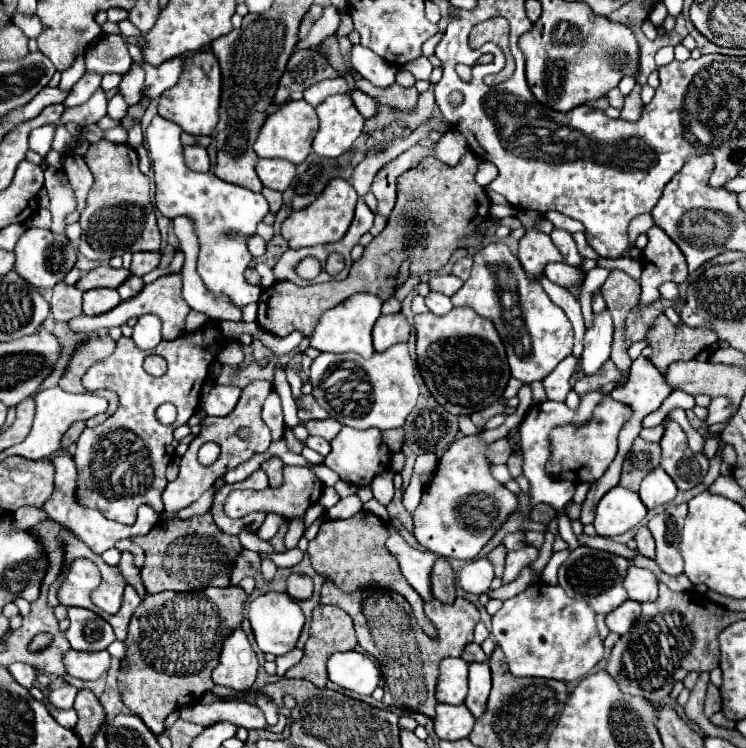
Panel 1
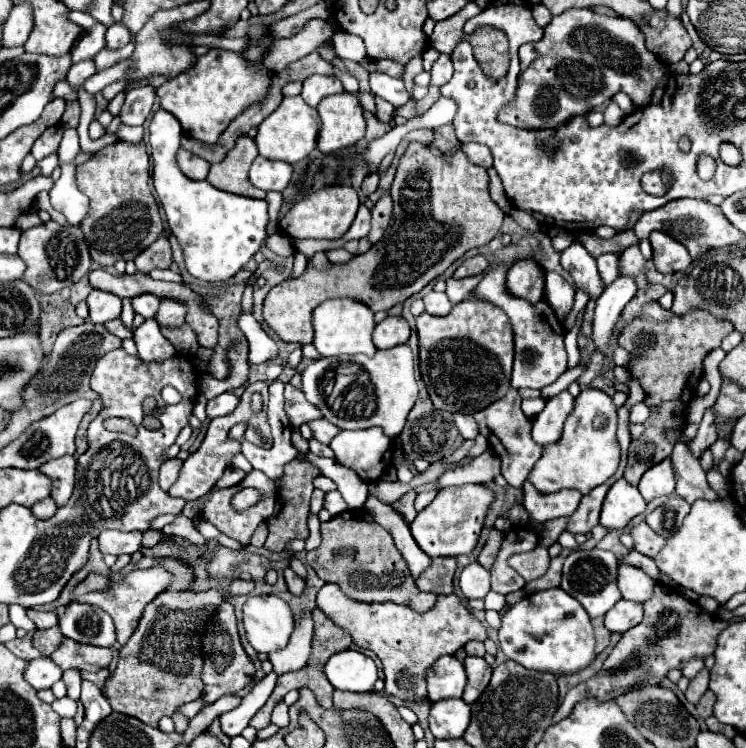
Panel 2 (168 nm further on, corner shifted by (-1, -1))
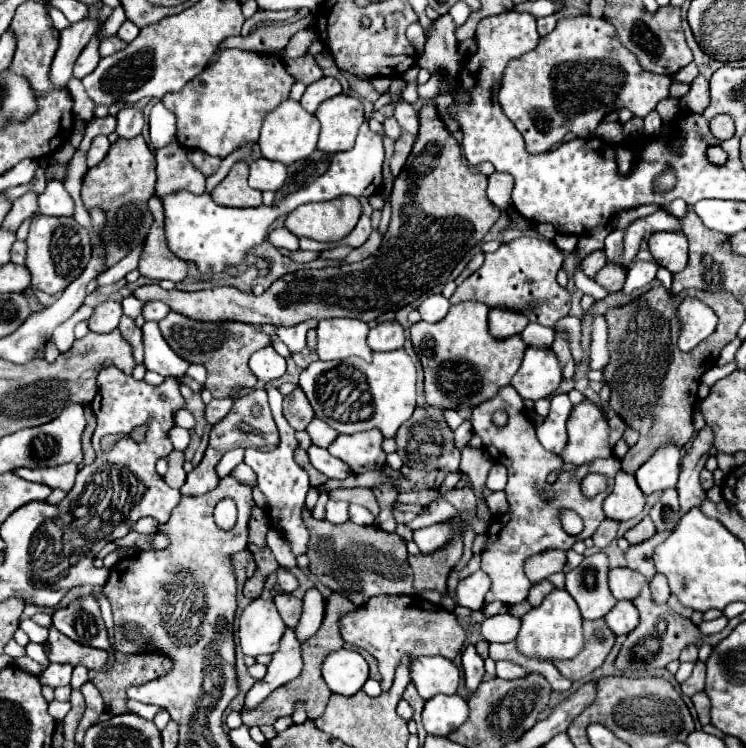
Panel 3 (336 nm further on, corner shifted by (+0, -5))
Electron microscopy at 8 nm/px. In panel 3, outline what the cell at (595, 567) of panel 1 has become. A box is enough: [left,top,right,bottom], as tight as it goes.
[565,552,615,620]

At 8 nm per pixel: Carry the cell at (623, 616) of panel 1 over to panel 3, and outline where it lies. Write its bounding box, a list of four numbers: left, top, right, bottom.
[605,600,639,636]

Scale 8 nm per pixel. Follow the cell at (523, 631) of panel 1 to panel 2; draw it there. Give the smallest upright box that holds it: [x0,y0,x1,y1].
[498,588,596,674]

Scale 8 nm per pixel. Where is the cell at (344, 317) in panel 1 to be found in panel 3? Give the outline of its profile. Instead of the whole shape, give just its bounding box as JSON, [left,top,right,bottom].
[317,318,371,362]

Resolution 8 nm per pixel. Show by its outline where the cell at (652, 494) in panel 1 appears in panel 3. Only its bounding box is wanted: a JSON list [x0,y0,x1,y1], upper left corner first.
[637,442,681,496]

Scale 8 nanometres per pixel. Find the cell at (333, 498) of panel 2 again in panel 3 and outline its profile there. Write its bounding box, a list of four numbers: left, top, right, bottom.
[325,500,349,524]

